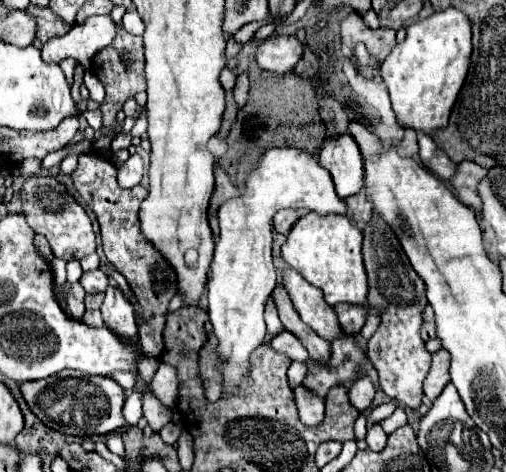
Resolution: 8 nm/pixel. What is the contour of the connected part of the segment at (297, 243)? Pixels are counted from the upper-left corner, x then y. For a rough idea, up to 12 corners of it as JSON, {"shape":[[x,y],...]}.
{"shape":[[343,214],[299,218],[281,254],[329,306],[365,306],[363,234]]}

